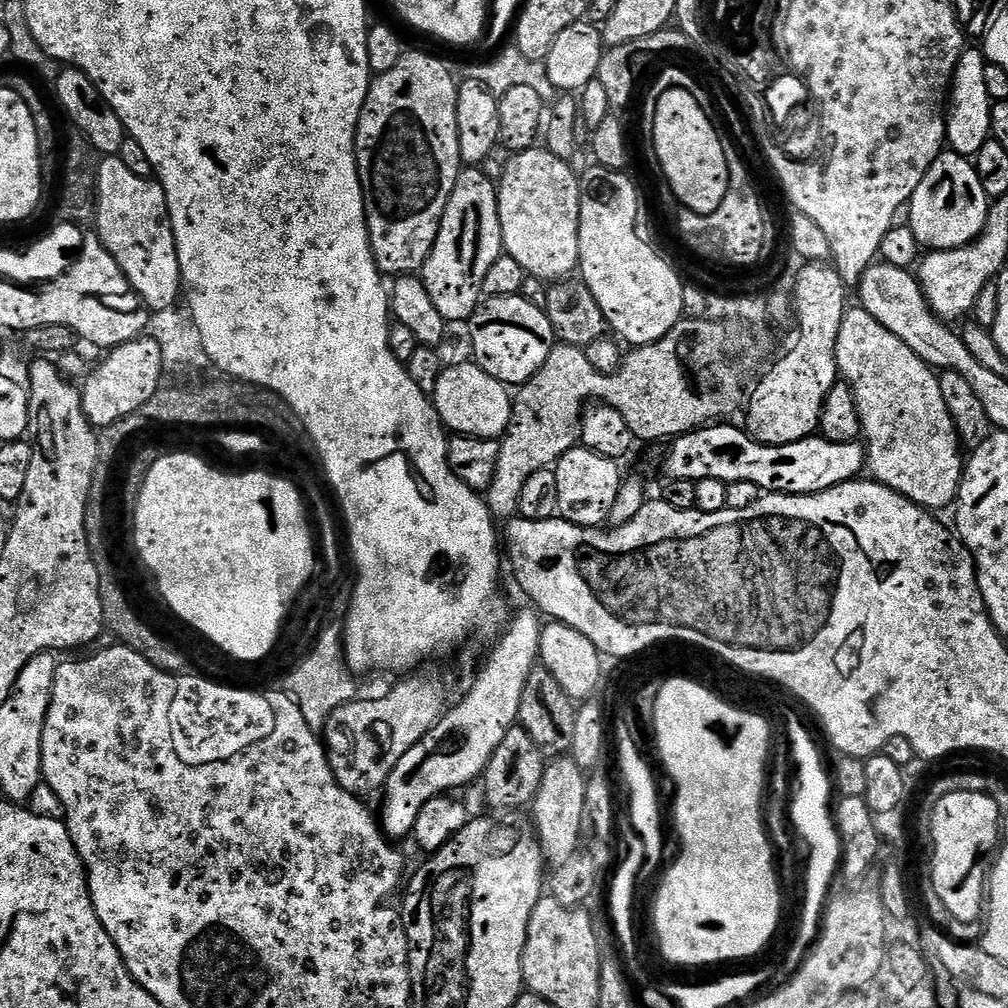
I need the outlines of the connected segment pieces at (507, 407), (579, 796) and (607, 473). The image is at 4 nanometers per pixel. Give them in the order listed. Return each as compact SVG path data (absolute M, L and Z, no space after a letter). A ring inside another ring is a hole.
M475 362L445 367L438 378L438 386L430 394L436 406L436 413L445 429L461 436L477 436L483 440L503 437L504 431L512 425L512 401L509 389L494 379Z
M570 758L553 759L544 769L542 786L530 805L530 815L536 825L536 836L540 839L540 849L544 852L545 861L553 869L558 869L569 861L581 847L587 784L585 769Z
M583 446L570 449L554 466L558 478L558 516L561 520L569 520L571 524L577 524L583 528L599 528L605 523L614 506L614 498L618 498L618 490L622 483L620 476L621 465L615 460L606 458L594 450Z

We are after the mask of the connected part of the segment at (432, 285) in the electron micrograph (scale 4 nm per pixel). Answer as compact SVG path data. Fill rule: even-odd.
M468 166L461 171L460 176L454 182L454 190L446 202L446 210L440 219L438 238L430 250L422 269L422 279L430 299L434 306L438 306L438 314L442 314L445 322L452 320L471 321L472 315L482 303L482 293L486 274L490 266L498 262L498 258L504 252L504 239L502 238L502 226L498 218L498 198L496 197L497 185L484 173L480 166Z

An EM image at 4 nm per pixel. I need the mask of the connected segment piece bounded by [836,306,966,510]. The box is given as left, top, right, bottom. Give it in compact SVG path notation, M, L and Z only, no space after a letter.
M859 306L849 307L842 318L836 339L836 367L856 396L862 443L868 453L866 468L871 479L893 488L922 508L951 509L960 492L966 456L950 418L950 410L946 410L946 398L942 398L939 375L929 364L922 362L922 358L918 358L918 354L914 354L914 350L910 350L902 338L894 338L894 334L890 334L882 322L874 322L874 318L870 318L870 314L866 314L866 310Z

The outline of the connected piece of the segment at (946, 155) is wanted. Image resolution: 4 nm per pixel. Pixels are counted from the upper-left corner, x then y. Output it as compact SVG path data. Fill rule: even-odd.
M944 150L930 166L926 178L918 182L918 190L914 190L912 199L908 201L910 218L907 225L914 230L914 238L918 238L918 242L925 249L949 252L952 248L966 246L979 236L986 226L989 203L986 190L982 190L982 182L978 182L975 163L969 157L959 156L957 152L951 150Z

